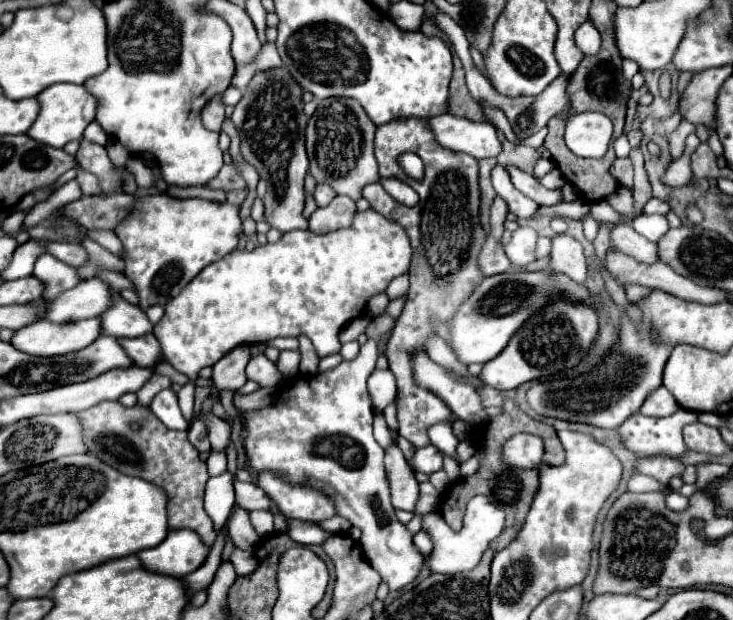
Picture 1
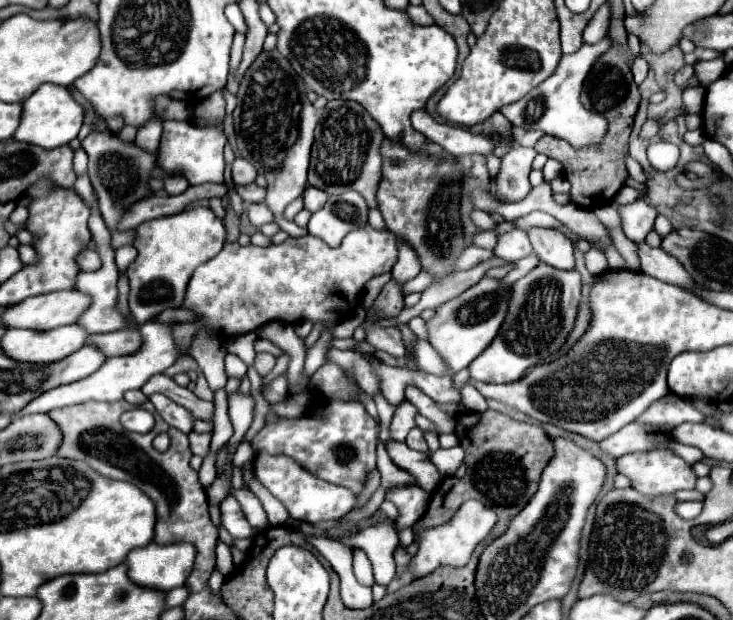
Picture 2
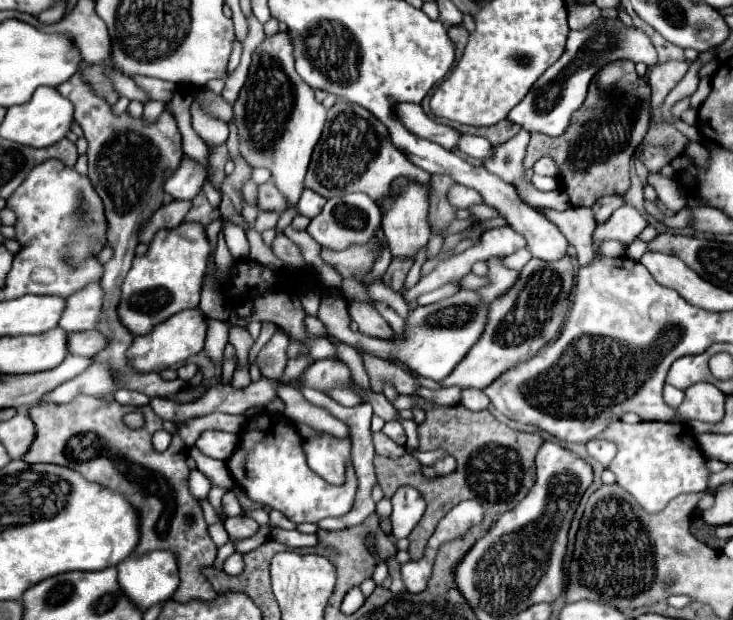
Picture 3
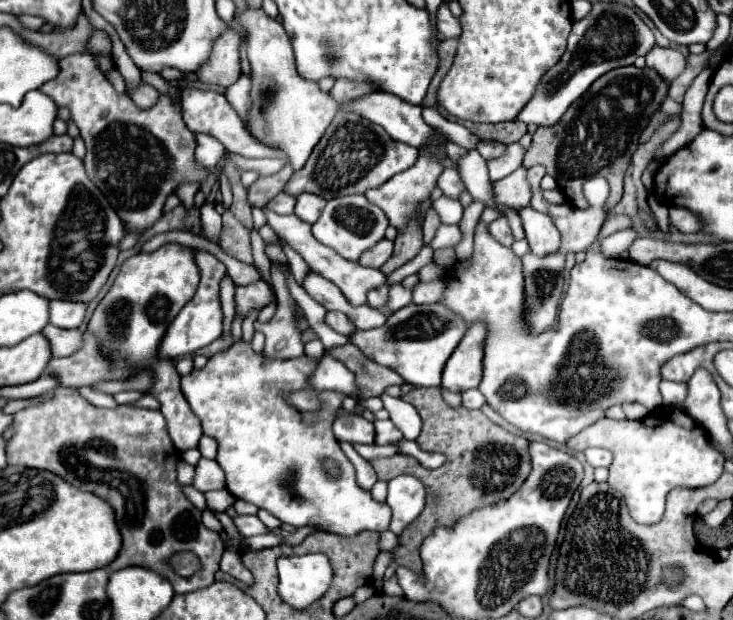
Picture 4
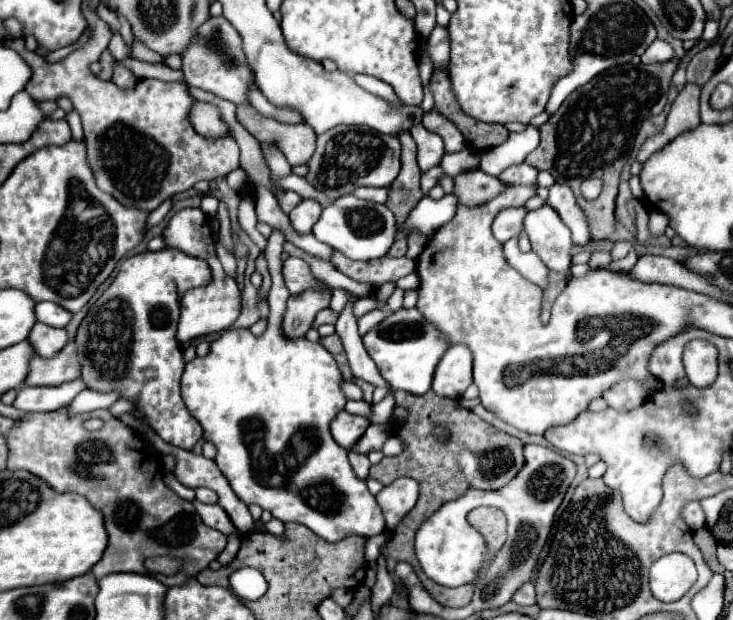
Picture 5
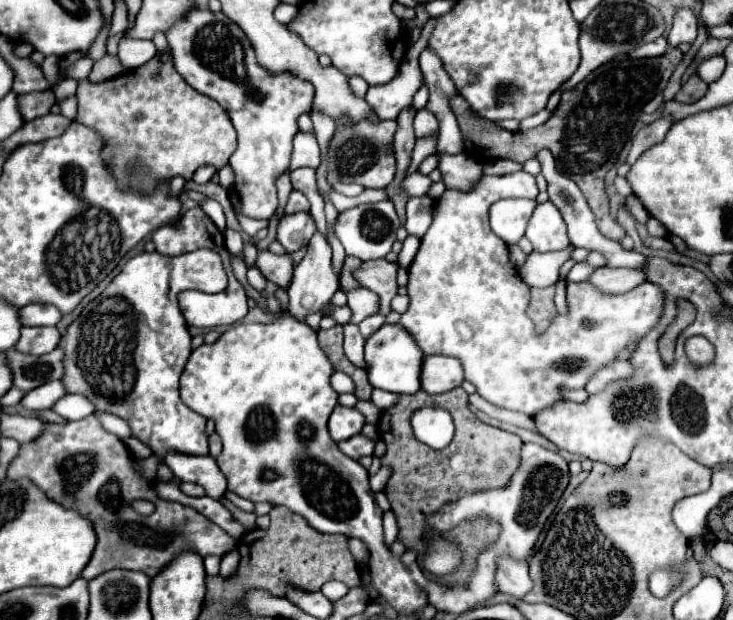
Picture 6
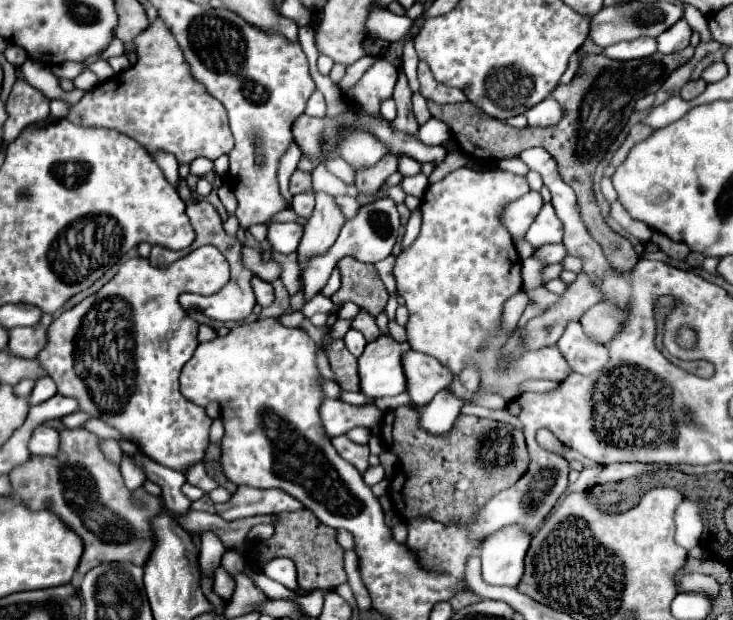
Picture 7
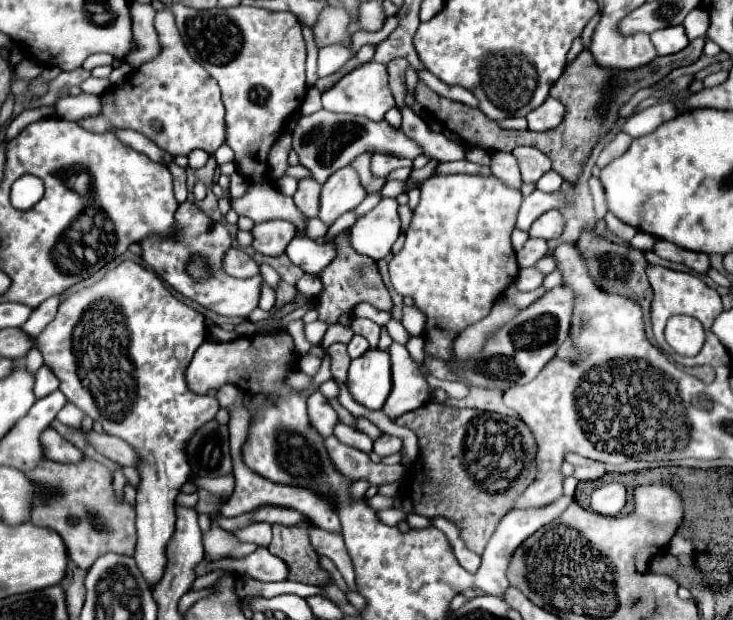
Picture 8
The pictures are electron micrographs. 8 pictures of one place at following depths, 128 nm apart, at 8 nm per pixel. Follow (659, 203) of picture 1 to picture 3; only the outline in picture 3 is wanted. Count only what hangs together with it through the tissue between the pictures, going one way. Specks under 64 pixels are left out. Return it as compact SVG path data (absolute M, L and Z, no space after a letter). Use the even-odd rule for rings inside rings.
M623 204L604 224L600 224L594 232L594 240L616 240L621 237L627 241L634 241L638 235L648 226L646 216L642 216L634 207Z

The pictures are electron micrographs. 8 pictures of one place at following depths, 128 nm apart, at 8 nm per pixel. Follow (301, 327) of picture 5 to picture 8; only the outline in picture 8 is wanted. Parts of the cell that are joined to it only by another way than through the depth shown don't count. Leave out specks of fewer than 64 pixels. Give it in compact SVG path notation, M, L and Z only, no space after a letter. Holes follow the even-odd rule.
M346 166L340 172L334 172L324 184L320 192L320 214L318 218L332 226L338 216L348 210L354 210L366 198L366 190L360 184L358 174Z

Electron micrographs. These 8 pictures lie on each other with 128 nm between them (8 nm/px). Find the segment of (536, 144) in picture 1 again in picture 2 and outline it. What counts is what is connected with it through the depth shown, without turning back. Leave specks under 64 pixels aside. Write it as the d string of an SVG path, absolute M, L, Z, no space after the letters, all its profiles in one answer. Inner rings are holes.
M513 127L514 142L522 146L534 147L543 135L544 133L540 130L524 130L524 128Z

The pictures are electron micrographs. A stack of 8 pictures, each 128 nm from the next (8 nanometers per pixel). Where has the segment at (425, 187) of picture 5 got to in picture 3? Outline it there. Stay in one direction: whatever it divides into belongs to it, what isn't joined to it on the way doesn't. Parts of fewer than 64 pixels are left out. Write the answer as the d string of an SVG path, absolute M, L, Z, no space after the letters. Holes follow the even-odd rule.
M454 184L448 192L448 200L450 204L454 204L456 208L470 208L474 204L482 204L482 196L472 190L472 188L466 188L466 186L460 186L460 184Z

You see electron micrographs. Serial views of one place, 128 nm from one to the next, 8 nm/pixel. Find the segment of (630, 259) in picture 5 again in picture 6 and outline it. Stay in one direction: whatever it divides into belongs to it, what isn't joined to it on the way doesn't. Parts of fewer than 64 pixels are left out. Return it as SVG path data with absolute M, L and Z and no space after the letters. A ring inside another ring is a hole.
M576 262L574 268L568 272L568 280L572 280L572 282L582 282L582 280L586 280L588 276L592 276L594 270L598 270L598 266L588 266L588 264L584 264L584 262Z

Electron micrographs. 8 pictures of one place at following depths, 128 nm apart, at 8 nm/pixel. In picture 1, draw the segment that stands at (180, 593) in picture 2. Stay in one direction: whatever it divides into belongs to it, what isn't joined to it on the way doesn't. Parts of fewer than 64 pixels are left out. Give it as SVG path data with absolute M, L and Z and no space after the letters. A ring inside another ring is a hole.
M220 532L220 536L218 536L218 540L214 542L214 546L212 546L206 562L204 562L196 572L192 572L192 574L188 574L188 576L184 578L184 582L188 584L188 588L190 588L192 592L198 592L198 590L202 590L204 586L210 586L210 582L214 580L214 574L216 574L216 570L218 570L218 566L220 566L222 548L224 548L224 534Z

